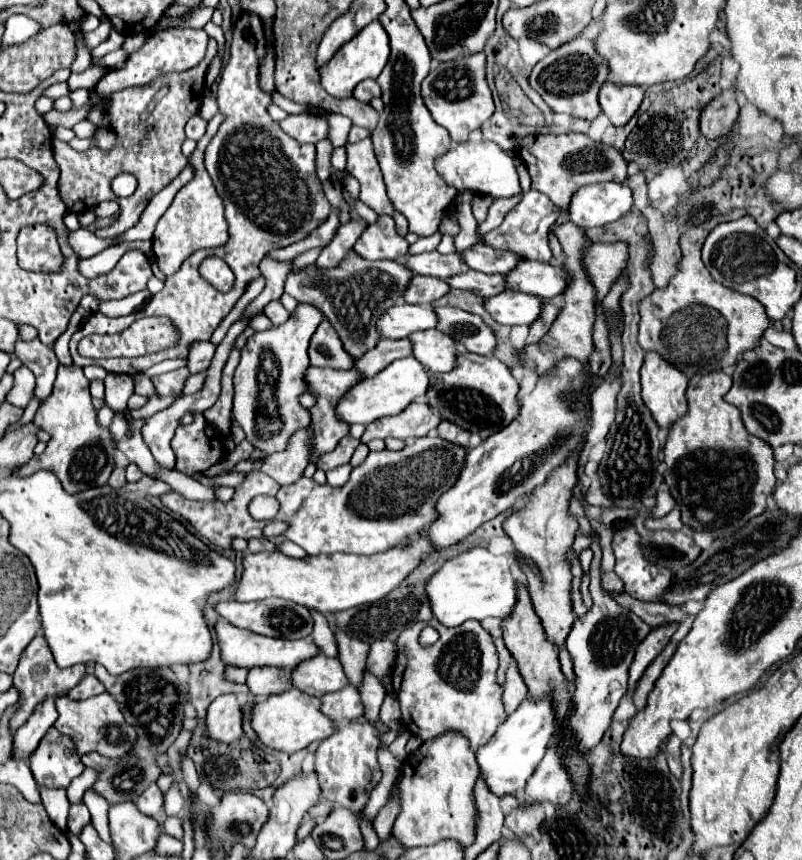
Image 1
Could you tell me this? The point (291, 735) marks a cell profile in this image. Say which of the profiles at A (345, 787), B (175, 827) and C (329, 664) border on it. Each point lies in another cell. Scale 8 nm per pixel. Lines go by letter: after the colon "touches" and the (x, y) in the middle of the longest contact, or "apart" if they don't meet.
A: touches (329, 736)
B: apart
C: touches (305, 692)

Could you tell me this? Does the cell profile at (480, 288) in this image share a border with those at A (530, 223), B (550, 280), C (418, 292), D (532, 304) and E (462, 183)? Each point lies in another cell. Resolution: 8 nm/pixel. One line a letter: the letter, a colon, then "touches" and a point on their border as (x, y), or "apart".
A: apart
B: touches (503, 283)
C: touches (446, 283)
D: touches (495, 294)
E: apart

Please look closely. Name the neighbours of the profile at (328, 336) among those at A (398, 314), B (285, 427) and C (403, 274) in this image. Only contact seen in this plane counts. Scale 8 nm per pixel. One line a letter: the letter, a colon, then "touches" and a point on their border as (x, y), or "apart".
A: apart
B: touches (309, 342)
C: touches (340, 339)

